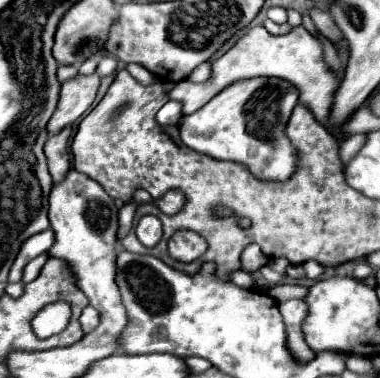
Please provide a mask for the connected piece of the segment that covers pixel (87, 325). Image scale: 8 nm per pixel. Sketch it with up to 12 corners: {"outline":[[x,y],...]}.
{"outline":[[87,306],[81,314],[83,334],[93,332],[99,324],[99,312]]}

